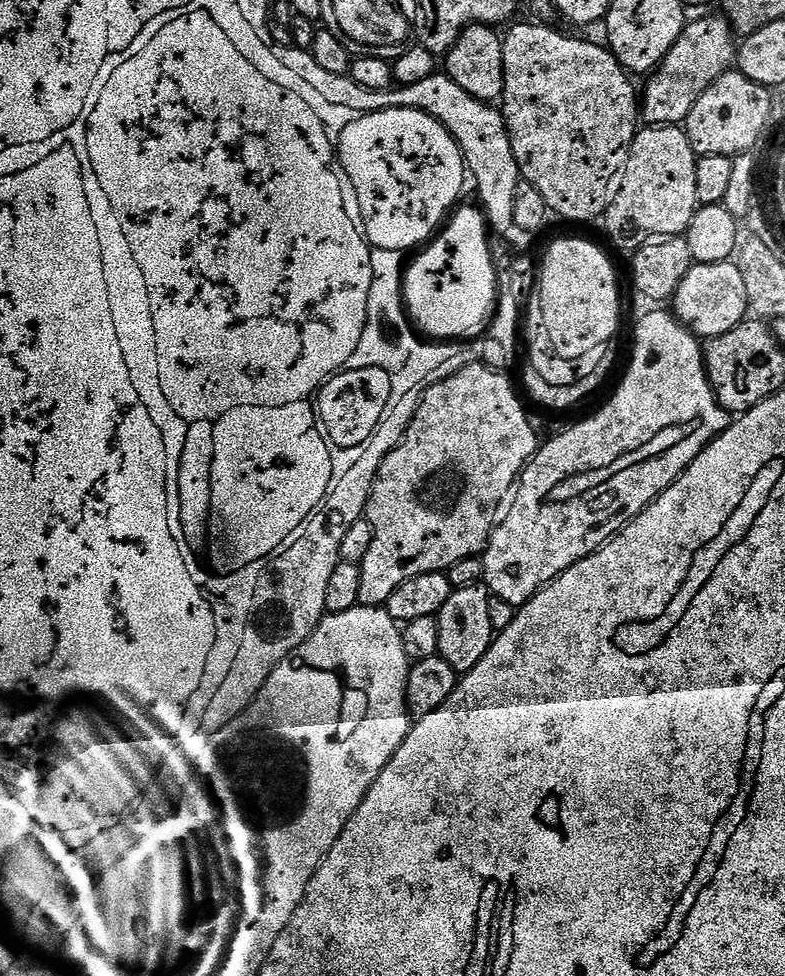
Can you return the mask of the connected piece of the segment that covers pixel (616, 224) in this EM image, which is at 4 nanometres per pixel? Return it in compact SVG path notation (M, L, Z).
M644 126L632 143L624 171L604 211L602 223L620 248L636 250L650 238L684 236L700 204L696 151L680 126Z

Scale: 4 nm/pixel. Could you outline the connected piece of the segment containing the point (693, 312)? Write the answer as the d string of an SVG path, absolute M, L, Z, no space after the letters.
M736 262L693 263L692 268L682 278L670 304L676 319L691 328L693 336L697 338L726 334L743 324L750 312L746 282L742 282L740 266Z

